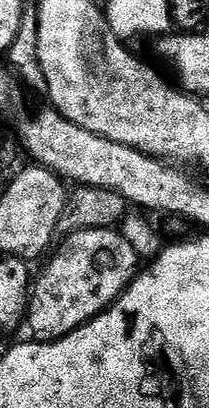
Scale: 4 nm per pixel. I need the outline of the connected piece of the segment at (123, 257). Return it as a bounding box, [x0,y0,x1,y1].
[26,229,142,341]

